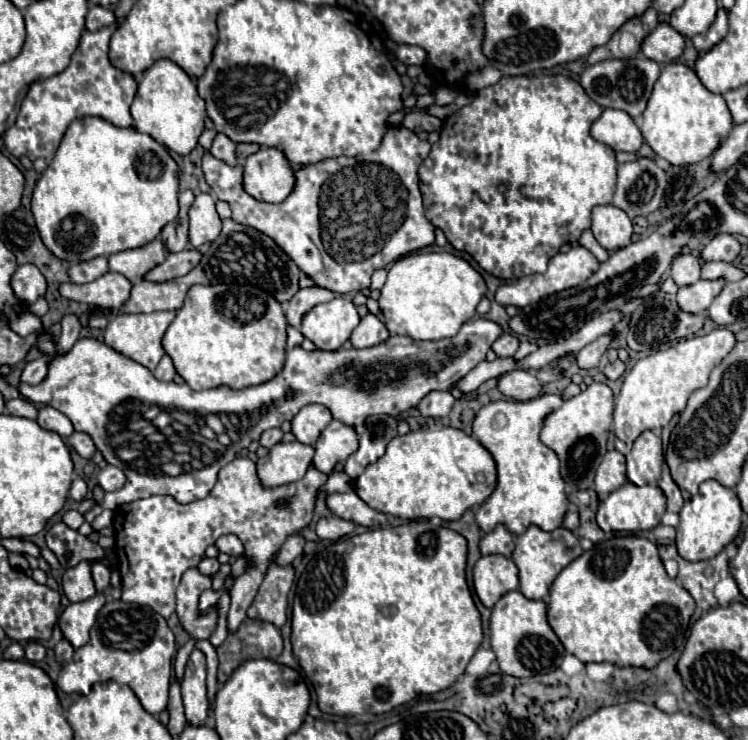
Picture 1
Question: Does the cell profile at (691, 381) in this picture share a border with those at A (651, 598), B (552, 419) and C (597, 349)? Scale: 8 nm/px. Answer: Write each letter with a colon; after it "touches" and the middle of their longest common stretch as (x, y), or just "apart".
A: apart
B: touches (612, 415)
C: apart

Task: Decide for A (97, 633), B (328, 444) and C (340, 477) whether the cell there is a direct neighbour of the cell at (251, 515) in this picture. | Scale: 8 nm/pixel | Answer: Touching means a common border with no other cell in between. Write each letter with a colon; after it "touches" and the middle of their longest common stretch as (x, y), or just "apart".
A: touches (146, 606)
B: touches (319, 470)
C: touches (323, 484)

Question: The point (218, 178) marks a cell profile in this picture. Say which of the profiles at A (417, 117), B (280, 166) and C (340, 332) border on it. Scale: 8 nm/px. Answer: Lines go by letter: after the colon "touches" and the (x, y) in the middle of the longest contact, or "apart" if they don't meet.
A: touches (409, 129)
B: touches (263, 200)
C: touches (343, 295)

